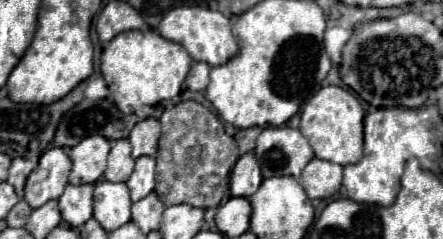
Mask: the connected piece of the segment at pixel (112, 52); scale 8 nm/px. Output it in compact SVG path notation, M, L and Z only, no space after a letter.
M134 30L120 32L114 36L102 52L100 70L114 98L114 104L124 112L132 114L138 106L158 104L162 100L176 98L182 92L184 78L190 70L192 58L180 46L162 38L156 30Z

